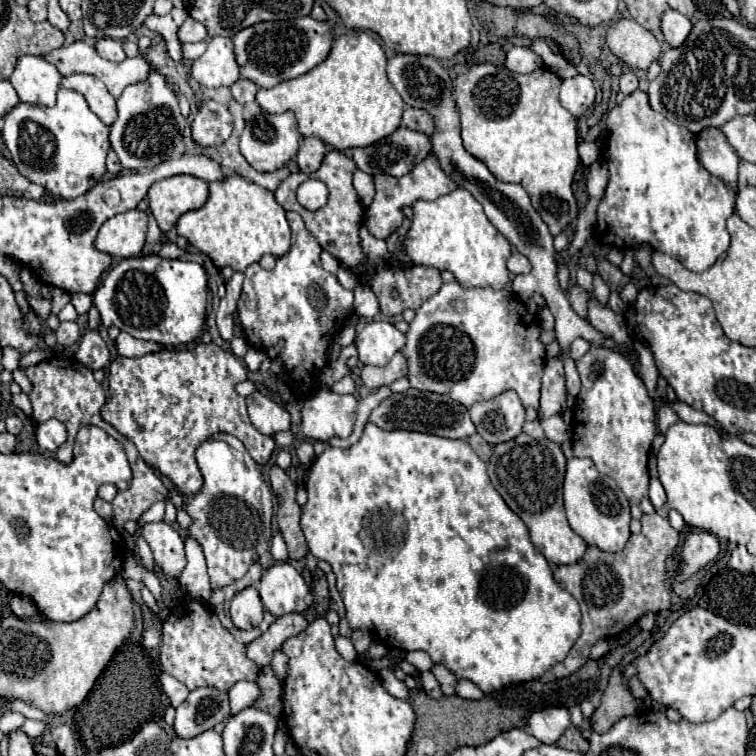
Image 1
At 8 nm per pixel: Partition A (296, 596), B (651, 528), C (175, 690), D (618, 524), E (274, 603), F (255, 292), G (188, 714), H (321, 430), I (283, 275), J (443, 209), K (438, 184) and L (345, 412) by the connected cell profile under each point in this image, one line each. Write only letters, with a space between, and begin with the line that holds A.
A E
B
C
D
F I
G
H L
J
K

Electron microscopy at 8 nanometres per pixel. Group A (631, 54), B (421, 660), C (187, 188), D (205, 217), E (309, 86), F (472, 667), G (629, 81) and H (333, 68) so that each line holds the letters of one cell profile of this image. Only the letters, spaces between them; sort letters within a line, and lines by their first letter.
A
B
C
D
E H
F
G

